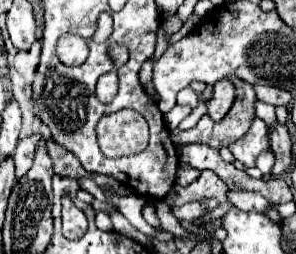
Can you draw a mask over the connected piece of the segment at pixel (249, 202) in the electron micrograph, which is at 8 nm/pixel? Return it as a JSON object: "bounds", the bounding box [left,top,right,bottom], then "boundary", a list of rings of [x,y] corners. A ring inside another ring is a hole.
{"bounds":[227,190,275,212],"boundary":[[[229,190],[227,196],[229,196],[231,204],[235,204],[241,210],[257,210],[257,212],[263,212],[265,208],[275,208],[275,204],[269,204],[257,192],[235,192],[235,190]]]}

